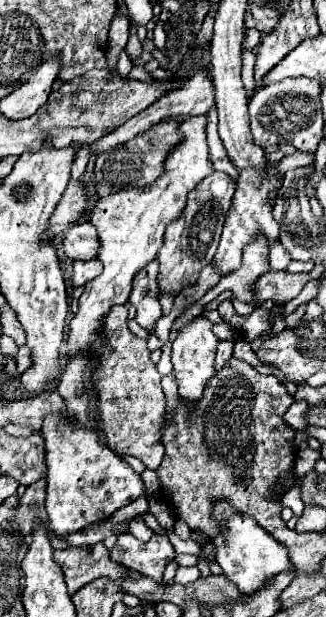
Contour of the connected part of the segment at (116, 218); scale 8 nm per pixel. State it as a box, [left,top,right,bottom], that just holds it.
[68,116,214,358]

